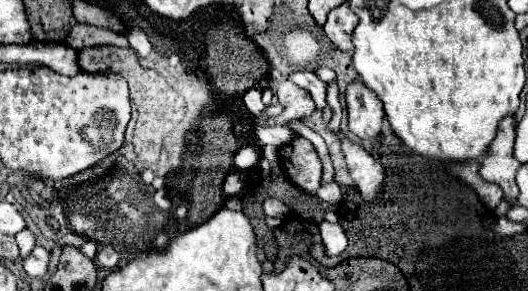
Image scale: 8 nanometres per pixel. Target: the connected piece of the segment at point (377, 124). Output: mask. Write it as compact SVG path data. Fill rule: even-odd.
M353 81L347 87L347 113L349 113L349 131L359 139L377 141L383 127L383 107L379 105L375 93L363 83Z

